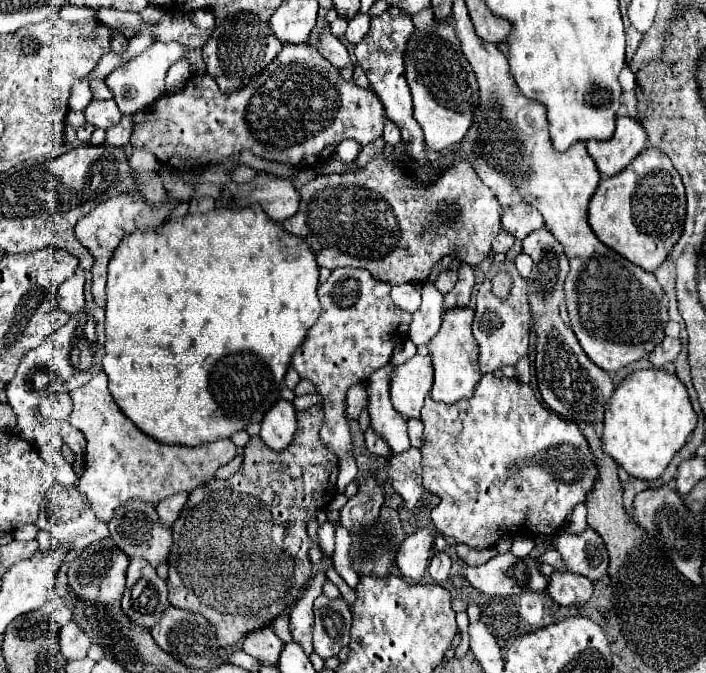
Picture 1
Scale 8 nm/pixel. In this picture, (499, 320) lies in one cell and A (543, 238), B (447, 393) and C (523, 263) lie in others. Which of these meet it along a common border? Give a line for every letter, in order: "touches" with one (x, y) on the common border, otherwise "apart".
A: touches (528, 303)
B: touches (477, 343)
C: touches (518, 271)

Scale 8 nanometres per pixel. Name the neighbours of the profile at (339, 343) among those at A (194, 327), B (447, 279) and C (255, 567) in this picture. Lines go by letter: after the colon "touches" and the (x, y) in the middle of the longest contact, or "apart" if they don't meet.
A: touches (311, 326)
B: apart
C: touches (327, 447)

